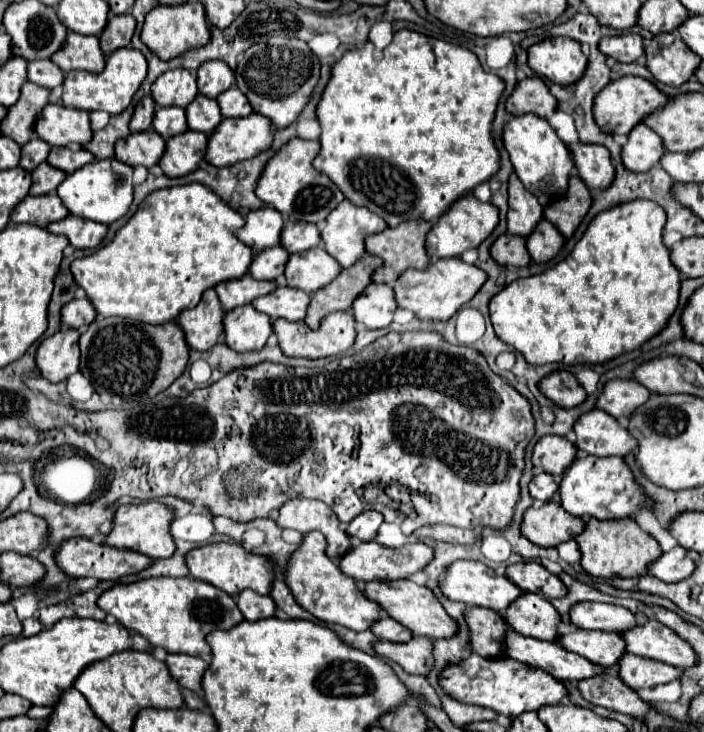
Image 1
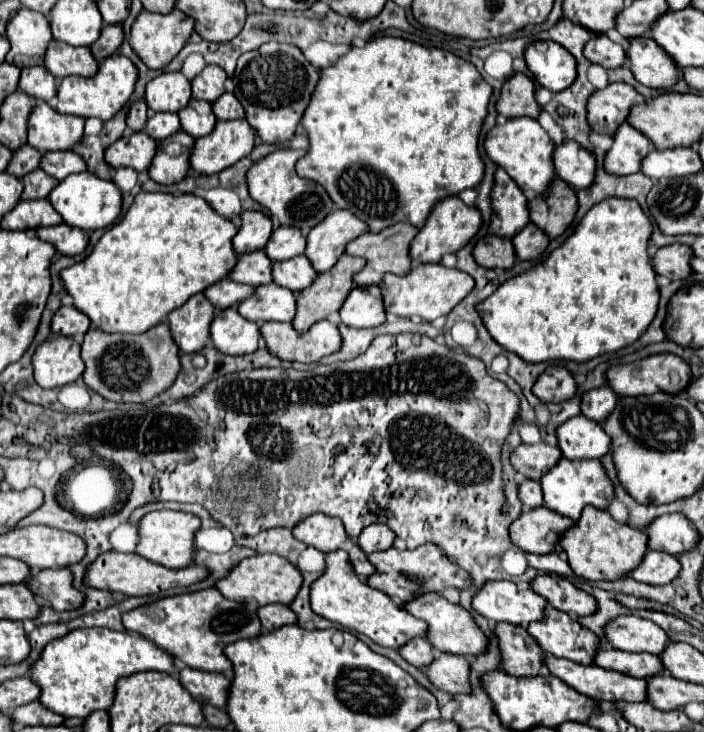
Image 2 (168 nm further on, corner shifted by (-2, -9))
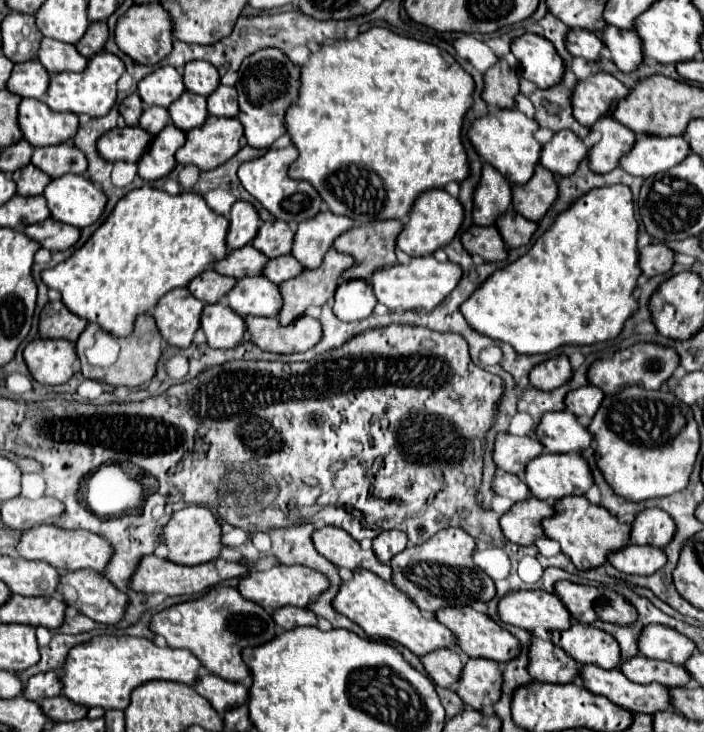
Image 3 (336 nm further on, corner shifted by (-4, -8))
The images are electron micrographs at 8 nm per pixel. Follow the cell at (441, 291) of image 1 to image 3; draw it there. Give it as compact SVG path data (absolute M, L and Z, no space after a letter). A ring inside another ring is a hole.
M434 256L412 258L408 264L394 264L376 270L372 276L372 288L380 304L390 310L434 310L446 300L446 296L460 284L462 268L454 262L438 262Z

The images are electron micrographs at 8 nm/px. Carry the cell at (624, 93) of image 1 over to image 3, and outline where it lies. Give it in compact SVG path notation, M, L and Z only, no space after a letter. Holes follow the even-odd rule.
M598 72L592 78L580 80L572 96L574 118L582 126L590 128L602 116L612 114L618 102L628 96L628 92L630 90L618 78L606 72Z

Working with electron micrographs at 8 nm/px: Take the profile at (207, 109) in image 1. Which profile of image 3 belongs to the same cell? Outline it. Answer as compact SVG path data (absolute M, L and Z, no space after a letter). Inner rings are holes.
M186 90L186 94L182 94L182 98L178 98L178 102L174 102L170 108L170 118L172 124L178 126L180 130L188 132L192 128L200 128L204 126L206 118L208 118L208 108L206 108L206 98L198 96L198 94L190 94Z

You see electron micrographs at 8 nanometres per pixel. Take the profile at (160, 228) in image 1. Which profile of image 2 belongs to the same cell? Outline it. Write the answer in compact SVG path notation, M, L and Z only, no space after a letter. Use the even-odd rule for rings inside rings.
M142 191L142 193L138 193L134 197L134 203L126 211L126 215L100 237L100 241L94 245L90 255L86 259L82 259L80 263L76 263L76 265L72 265L68 269L62 269L60 271L60 279L62 279L64 287L66 287L66 291L72 295L74 307L78 311L82 311L92 321L92 327L102 329L106 333L134 333L134 335L138 335L138 333L144 333L144 331L152 329L160 321L164 321L168 311L174 311L176 307L184 305L188 301L188 297L204 291L206 287L210 287L212 283L224 279L230 273L230 269L236 265L236 255L234 255L234 249L232 249L232 237L236 233L238 233L238 229L228 219L218 215L202 197L188 195L188 193L186 195L170 195L170 193L146 193L146 191Z

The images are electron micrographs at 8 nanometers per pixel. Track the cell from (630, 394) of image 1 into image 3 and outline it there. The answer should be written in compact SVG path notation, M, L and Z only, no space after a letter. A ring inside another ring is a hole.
M592 384L582 386L578 390L572 390L566 396L566 410L576 414L576 416L588 416L592 418L596 414L596 410L600 408L604 398L604 392Z

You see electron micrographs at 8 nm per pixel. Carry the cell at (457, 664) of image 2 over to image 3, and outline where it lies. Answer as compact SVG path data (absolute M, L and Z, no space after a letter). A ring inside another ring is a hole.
M470 658L462 668L456 692L462 702L480 710L484 706L492 706L500 698L500 686L502 672L496 662L484 658Z

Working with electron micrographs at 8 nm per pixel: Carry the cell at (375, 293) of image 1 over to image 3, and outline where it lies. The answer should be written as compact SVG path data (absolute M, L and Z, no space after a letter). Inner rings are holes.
M366 280L342 282L334 296L334 314L342 322L358 322L372 314L378 300L374 298L372 284Z

